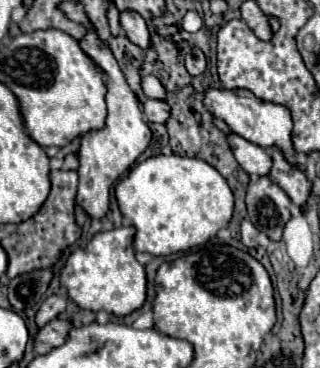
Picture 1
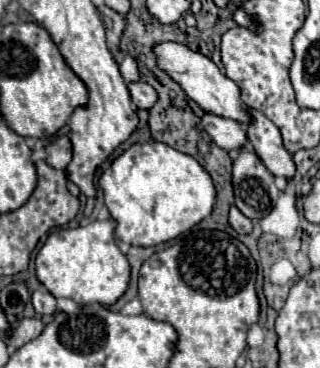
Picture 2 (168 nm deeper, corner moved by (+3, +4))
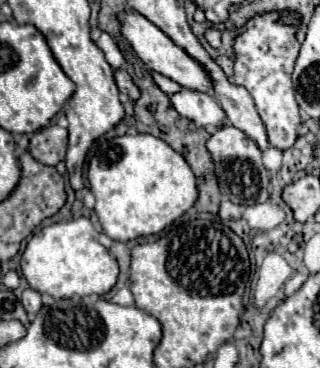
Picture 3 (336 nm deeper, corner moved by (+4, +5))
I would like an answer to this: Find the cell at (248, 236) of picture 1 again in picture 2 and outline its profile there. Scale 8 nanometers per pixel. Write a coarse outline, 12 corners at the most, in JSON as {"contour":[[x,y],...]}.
{"contour":[[237,207],[229,211],[229,225],[239,235],[253,231],[253,221]]}

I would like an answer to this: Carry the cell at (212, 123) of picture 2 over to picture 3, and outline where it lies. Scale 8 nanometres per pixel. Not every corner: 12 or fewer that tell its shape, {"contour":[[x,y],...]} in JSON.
{"contour":[[182,88],[170,96],[180,116],[220,128],[222,106],[206,92]]}

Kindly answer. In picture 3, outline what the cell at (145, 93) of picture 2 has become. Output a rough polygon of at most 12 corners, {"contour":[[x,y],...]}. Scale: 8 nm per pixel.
{"contour":[[114,70],[114,82],[132,100],[140,96],[126,70]]}

